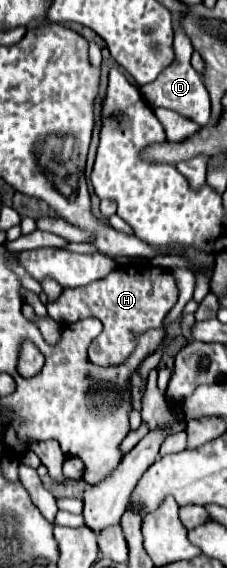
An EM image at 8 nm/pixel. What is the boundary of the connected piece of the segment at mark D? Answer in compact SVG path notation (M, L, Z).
M177 25L177 29L175 29L173 51L175 51L173 65L169 65L169 69L163 69L161 75L157 77L157 81L153 81L149 85L143 85L141 87L141 95L145 97L145 101L151 107L169 107L169 109L181 113L183 117L191 117L191 121L197 121L199 125L207 125L211 121L209 93L207 93L207 89L203 85L201 75L189 63L191 53L193 53L193 47L191 47L191 41L187 39L187 35L183 33L181 25Z

